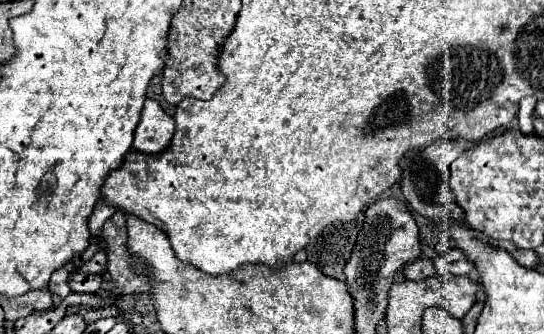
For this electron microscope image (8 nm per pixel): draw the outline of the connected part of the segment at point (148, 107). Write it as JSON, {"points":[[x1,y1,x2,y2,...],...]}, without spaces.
{"points":[[147,100,141,110,141,120,135,128,133,148,143,154,161,154,167,150,175,134,175,122,163,112,159,102]]}

